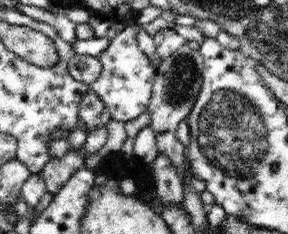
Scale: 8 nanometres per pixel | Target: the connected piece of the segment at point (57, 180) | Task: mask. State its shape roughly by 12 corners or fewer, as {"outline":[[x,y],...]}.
{"outline":[[77,151],[51,158],[40,171],[56,194],[81,165]]}

